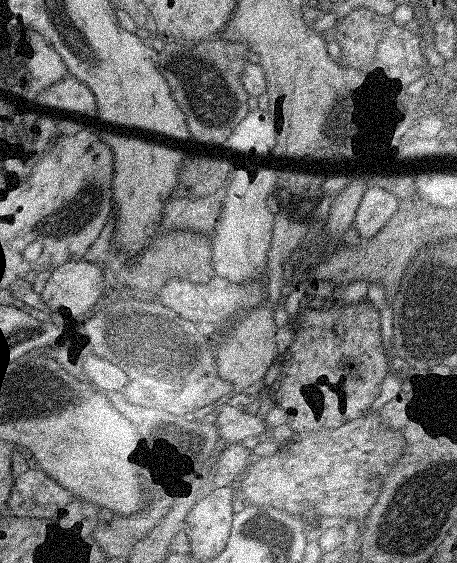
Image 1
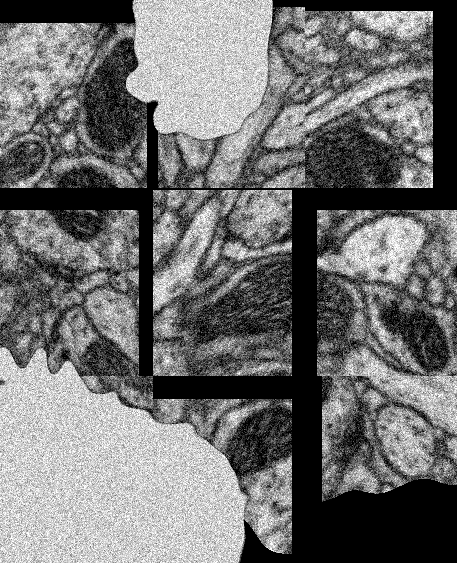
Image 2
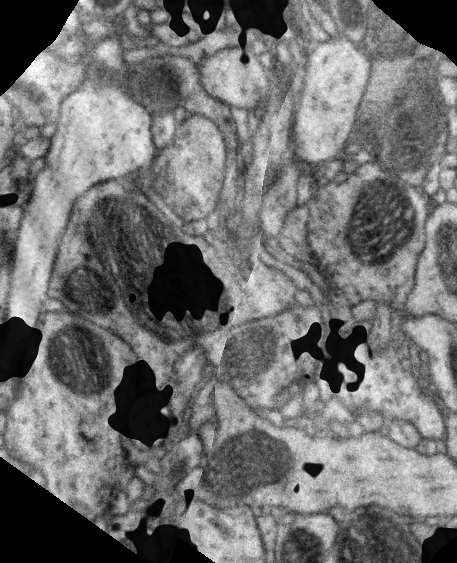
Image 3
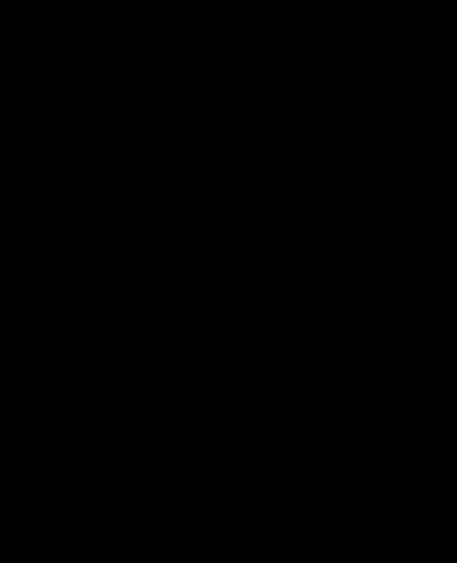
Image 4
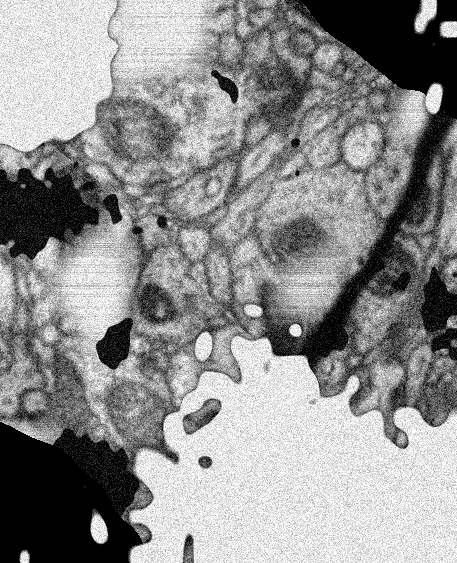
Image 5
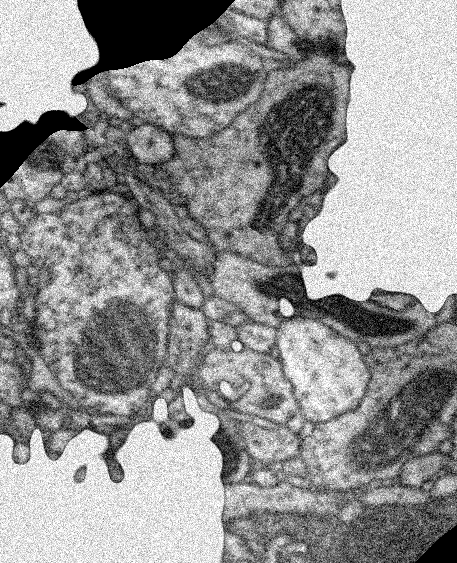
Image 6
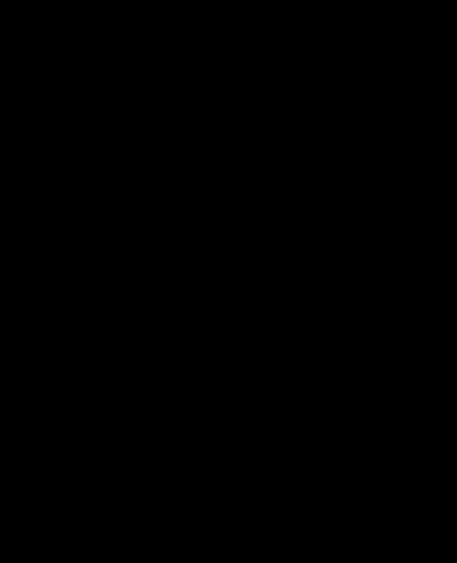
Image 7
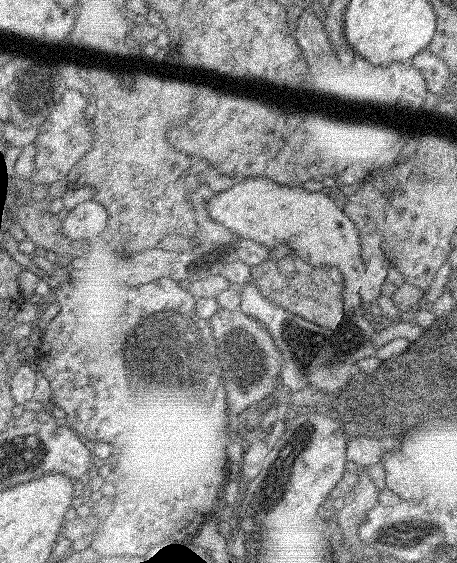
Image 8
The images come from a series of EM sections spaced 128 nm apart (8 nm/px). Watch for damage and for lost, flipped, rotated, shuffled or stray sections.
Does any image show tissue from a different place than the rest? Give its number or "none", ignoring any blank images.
none

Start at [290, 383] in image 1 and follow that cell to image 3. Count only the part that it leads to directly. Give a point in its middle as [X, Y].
[367, 236]

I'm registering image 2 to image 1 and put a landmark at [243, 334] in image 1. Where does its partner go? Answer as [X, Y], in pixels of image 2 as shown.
[115, 313]

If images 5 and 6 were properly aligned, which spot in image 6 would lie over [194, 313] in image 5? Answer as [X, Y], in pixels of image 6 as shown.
[273, 380]

